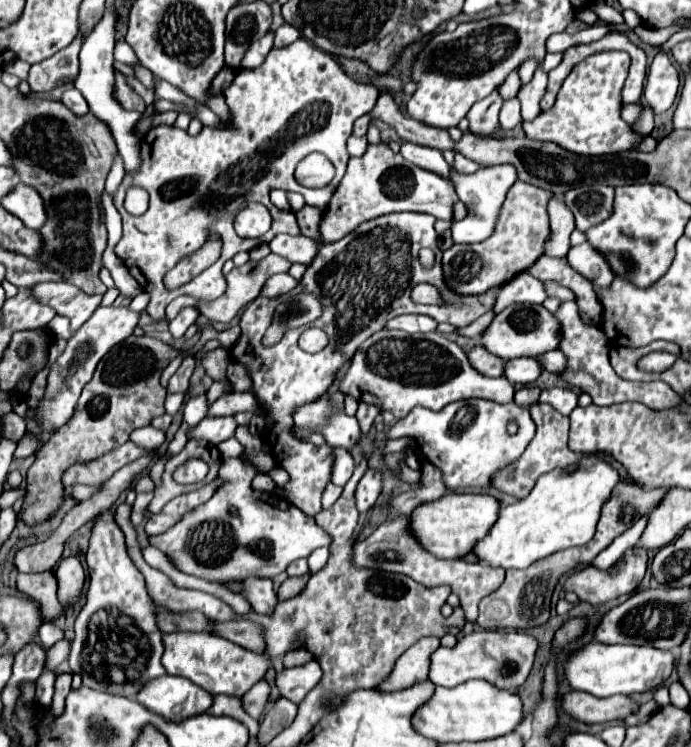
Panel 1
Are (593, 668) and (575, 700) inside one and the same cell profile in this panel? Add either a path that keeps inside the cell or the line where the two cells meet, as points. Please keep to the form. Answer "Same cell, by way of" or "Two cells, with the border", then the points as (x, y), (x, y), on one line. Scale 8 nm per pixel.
Two cells, with the border (572, 690), (585, 691), (590, 695), (601, 698), (611, 697), (612, 695), (619, 694), (628, 696)

